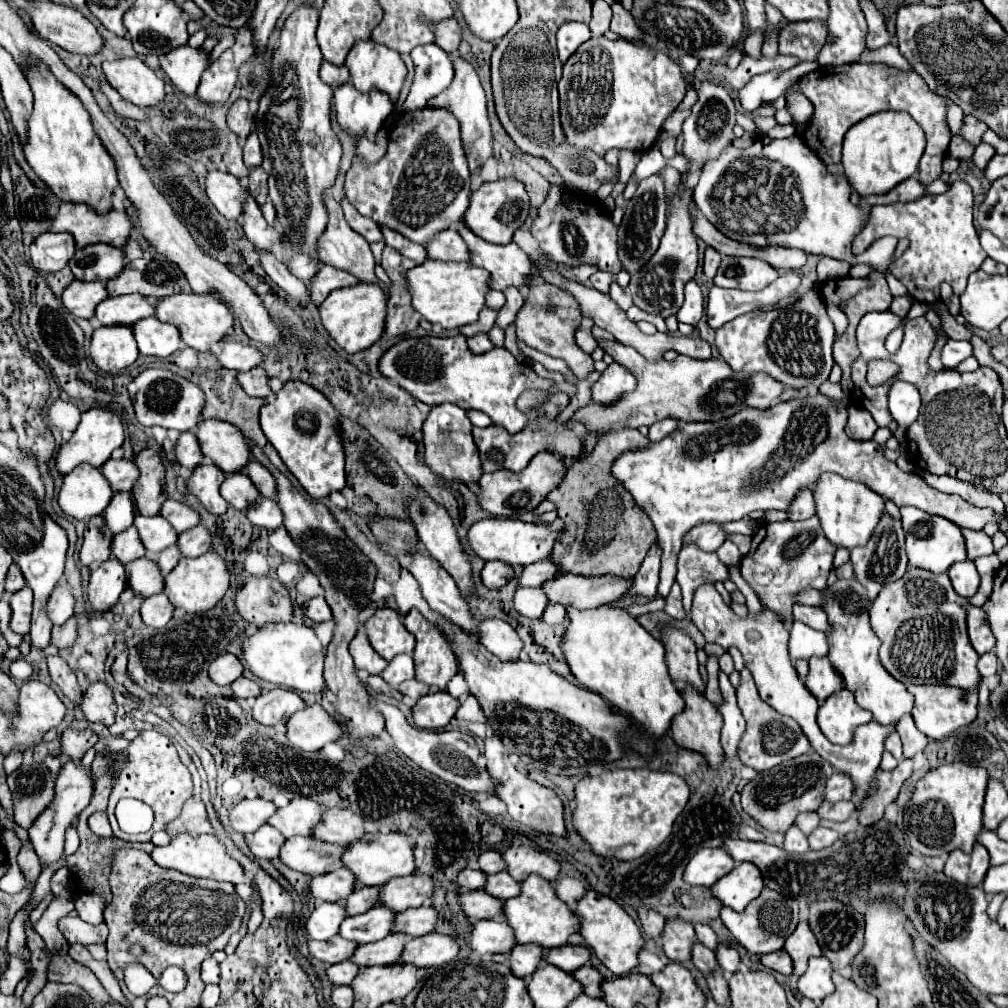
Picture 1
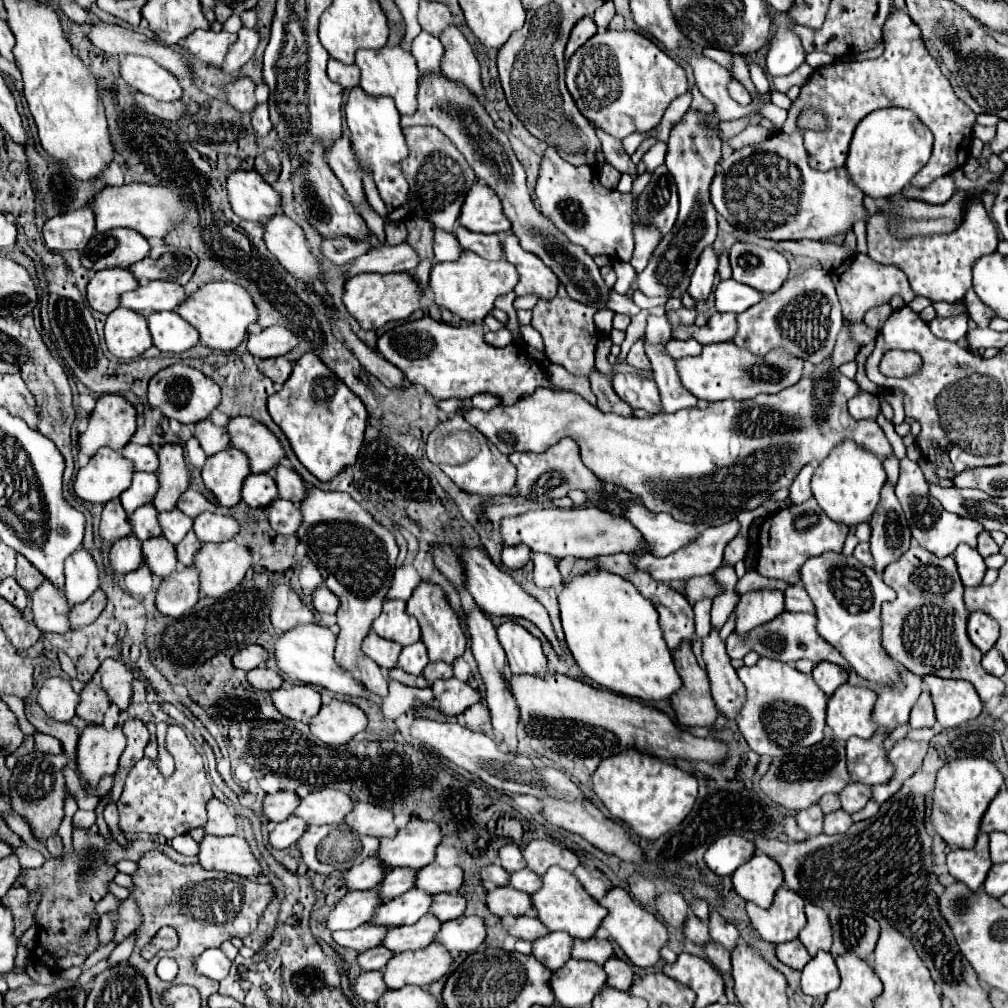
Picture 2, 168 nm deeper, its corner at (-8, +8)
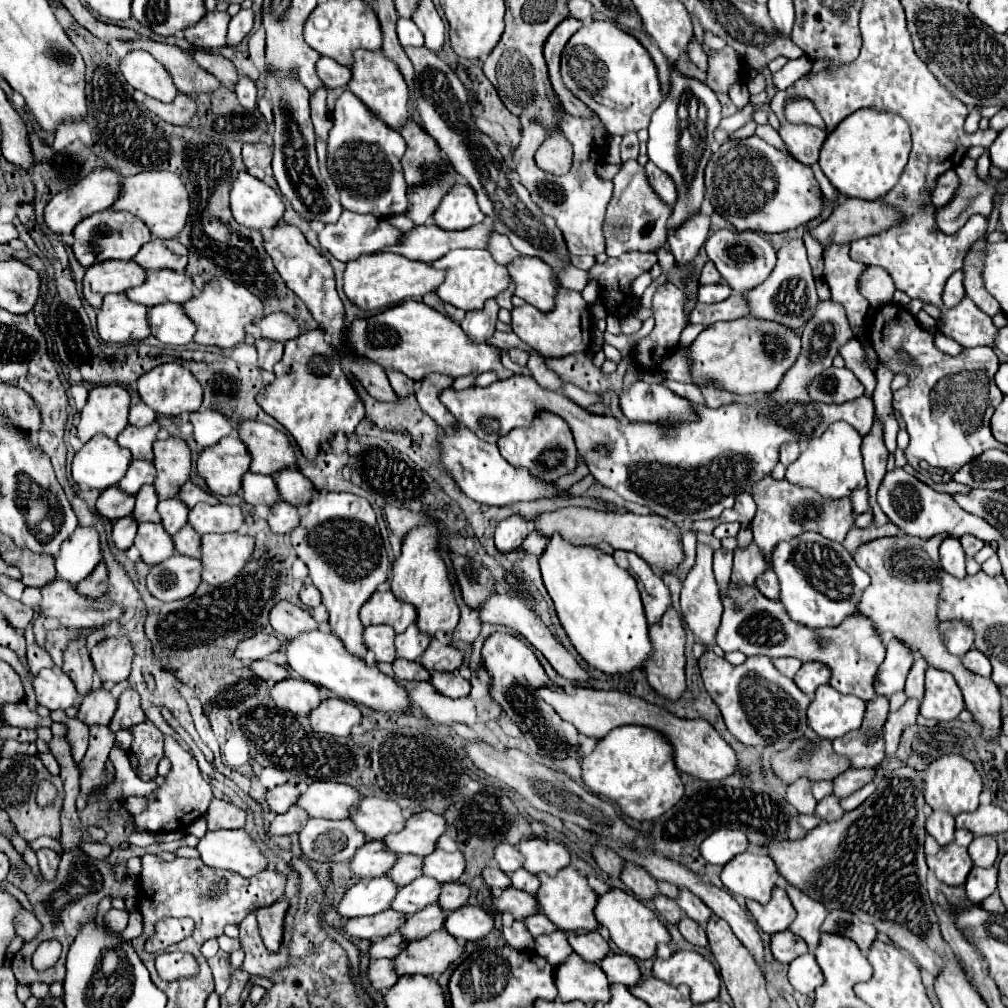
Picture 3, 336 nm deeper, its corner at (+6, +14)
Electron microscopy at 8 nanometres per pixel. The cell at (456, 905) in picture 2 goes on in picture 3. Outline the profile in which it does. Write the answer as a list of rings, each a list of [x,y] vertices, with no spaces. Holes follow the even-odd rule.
[[[450,882],[442,886],[442,894],[438,898],[438,904],[442,904],[442,910],[452,912],[458,910],[460,906],[464,906],[470,898],[470,888],[462,882]]]

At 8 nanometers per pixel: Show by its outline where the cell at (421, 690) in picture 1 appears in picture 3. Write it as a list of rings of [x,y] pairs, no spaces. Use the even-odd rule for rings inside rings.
[[[432,638],[430,646],[422,654],[420,662],[428,670],[440,670],[440,672],[442,670],[458,670],[464,662],[464,654],[458,648],[454,648],[452,644],[444,646],[436,638]]]

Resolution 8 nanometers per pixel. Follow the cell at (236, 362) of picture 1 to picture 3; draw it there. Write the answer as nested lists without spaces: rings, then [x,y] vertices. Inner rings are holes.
[[[274,312],[274,314],[262,316],[258,320],[258,326],[260,326],[264,338],[278,340],[278,342],[286,342],[286,340],[298,338],[302,334],[298,322],[292,316],[286,316],[286,312]]]

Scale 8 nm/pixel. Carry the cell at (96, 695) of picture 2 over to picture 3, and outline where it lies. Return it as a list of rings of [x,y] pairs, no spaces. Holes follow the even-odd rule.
[[[74,638],[64,652],[64,666],[62,670],[72,678],[80,696],[92,690],[92,676],[94,664],[90,660],[90,652],[86,648],[86,638]]]

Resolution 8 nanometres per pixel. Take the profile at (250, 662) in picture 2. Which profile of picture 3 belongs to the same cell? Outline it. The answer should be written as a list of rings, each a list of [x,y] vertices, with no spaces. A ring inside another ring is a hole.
[[[256,634],[256,636],[238,644],[236,656],[242,662],[250,664],[250,662],[256,662],[256,660],[270,656],[272,652],[278,652],[280,648],[282,648],[282,640],[276,638],[274,634]]]

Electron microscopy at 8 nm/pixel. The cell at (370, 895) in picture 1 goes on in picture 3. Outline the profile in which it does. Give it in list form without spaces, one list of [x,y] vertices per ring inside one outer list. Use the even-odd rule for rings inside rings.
[[[410,854],[398,856],[398,860],[396,860],[396,864],[392,866],[392,870],[388,872],[388,876],[390,876],[398,886],[410,884],[410,882],[416,880],[418,876],[422,876],[422,858],[410,856]]]

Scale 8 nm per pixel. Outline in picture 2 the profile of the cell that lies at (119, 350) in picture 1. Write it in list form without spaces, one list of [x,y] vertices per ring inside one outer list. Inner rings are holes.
[[[116,308],[108,314],[104,340],[108,350],[122,360],[132,360],[152,346],[146,318],[126,308]]]

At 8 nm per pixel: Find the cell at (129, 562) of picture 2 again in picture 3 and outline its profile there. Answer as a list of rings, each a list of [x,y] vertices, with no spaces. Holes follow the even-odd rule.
[[[126,516],[122,520],[116,520],[114,530],[112,530],[112,538],[114,538],[116,548],[128,550],[134,544],[136,530],[138,530],[138,522],[134,520],[134,516]]]

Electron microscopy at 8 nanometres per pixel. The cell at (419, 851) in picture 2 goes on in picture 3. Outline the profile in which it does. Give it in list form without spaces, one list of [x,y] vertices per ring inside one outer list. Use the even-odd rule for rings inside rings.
[[[424,810],[420,814],[414,814],[406,822],[406,828],[402,832],[388,834],[384,842],[396,854],[428,856],[430,852],[434,852],[436,842],[444,832],[446,832],[446,818],[430,810]]]

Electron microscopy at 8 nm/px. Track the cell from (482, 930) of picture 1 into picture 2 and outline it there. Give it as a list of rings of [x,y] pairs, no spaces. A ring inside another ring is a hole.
[[[516,916],[514,918],[514,924],[506,924],[504,926],[506,932],[514,938],[520,938],[520,940],[536,940],[540,936],[546,936],[548,930],[542,926],[542,922],[534,916]]]

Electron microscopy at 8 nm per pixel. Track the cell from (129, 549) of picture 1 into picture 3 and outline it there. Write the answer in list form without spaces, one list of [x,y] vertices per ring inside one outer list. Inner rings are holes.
[[[146,484],[136,494],[136,508],[132,514],[138,522],[160,522],[160,514],[156,506],[158,506],[158,494],[152,484]]]

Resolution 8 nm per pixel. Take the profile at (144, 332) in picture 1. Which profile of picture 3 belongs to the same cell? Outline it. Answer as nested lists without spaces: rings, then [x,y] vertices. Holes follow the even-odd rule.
[[[158,304],[148,310],[148,322],[152,334],[168,344],[168,346],[182,346],[188,344],[196,334],[196,324],[182,312],[178,304]]]

